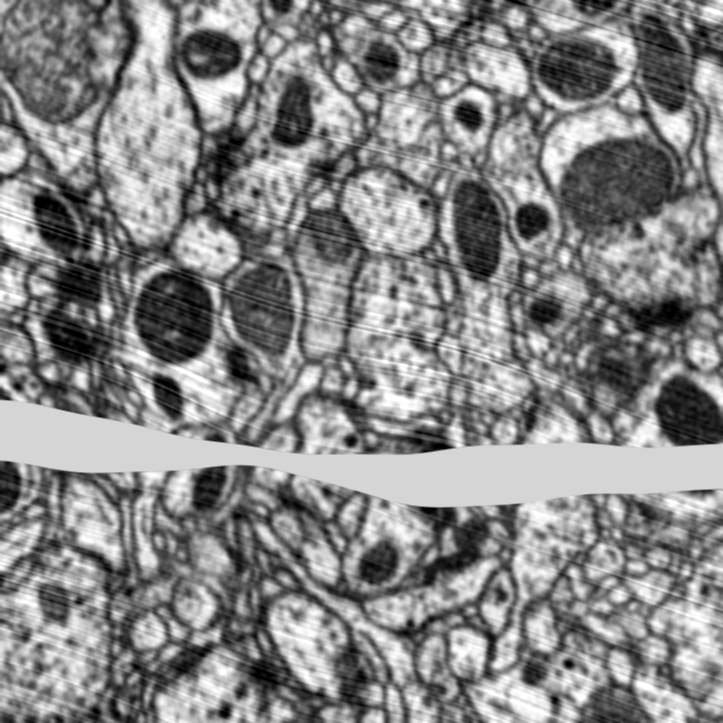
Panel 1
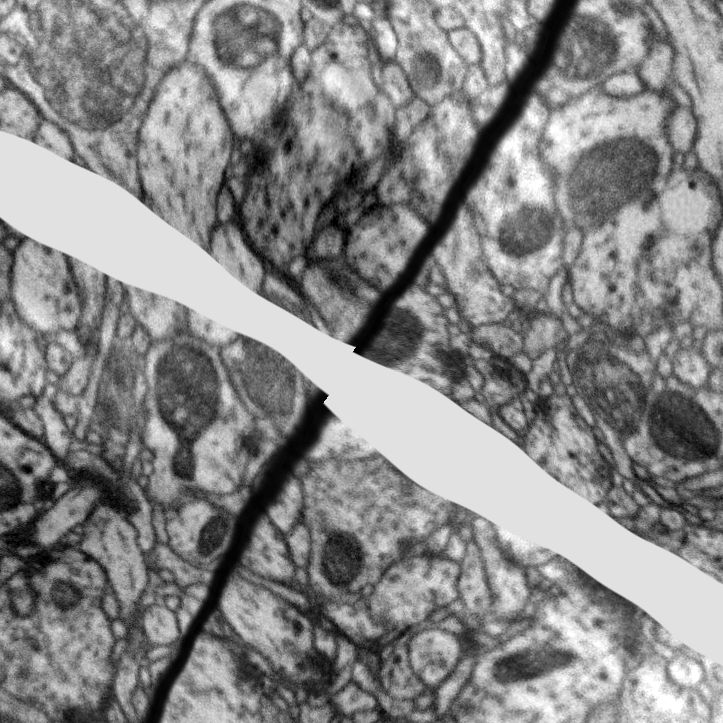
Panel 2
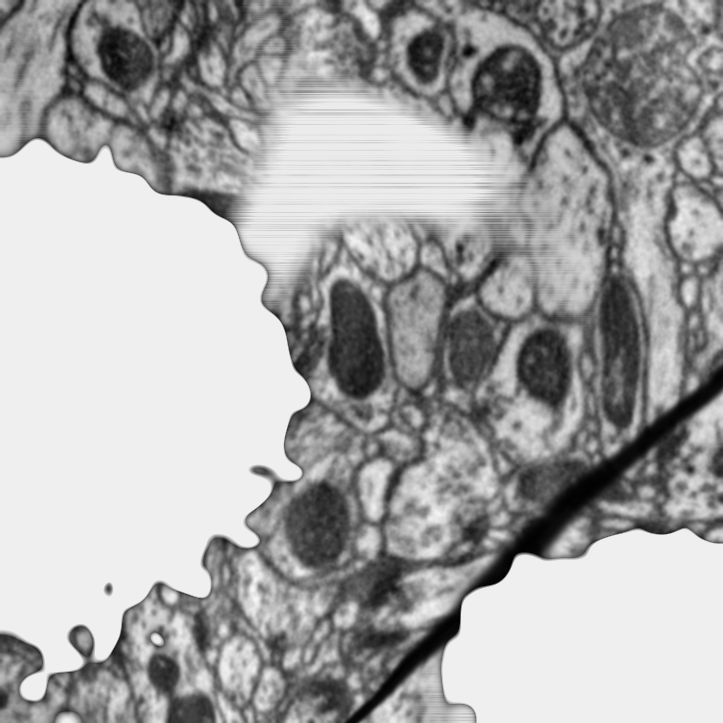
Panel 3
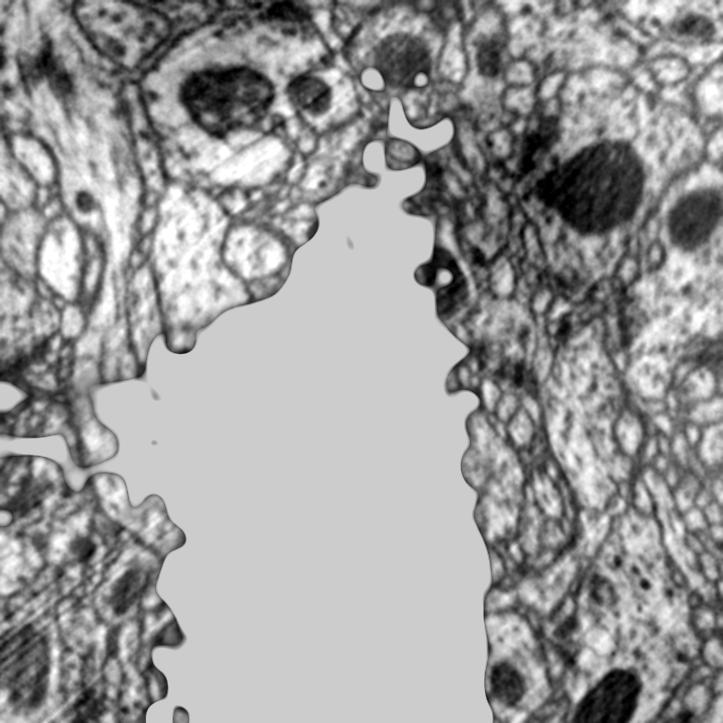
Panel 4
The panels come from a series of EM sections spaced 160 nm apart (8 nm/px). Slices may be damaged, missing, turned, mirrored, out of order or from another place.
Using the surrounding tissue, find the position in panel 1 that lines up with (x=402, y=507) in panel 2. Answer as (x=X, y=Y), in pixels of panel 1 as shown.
(x=443, y=513)

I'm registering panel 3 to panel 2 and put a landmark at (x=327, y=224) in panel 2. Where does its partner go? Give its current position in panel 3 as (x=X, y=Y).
(x=429, y=235)

